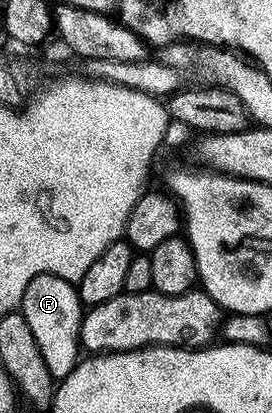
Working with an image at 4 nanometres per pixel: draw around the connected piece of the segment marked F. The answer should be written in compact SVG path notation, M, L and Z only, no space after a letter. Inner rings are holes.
M50 273L35 275L35 279L27 283L27 291L23 291L19 311L31 327L31 334L35 337L35 343L38 344L39 353L50 375L54 379L71 375L83 353L80 339L83 306L76 284Z

